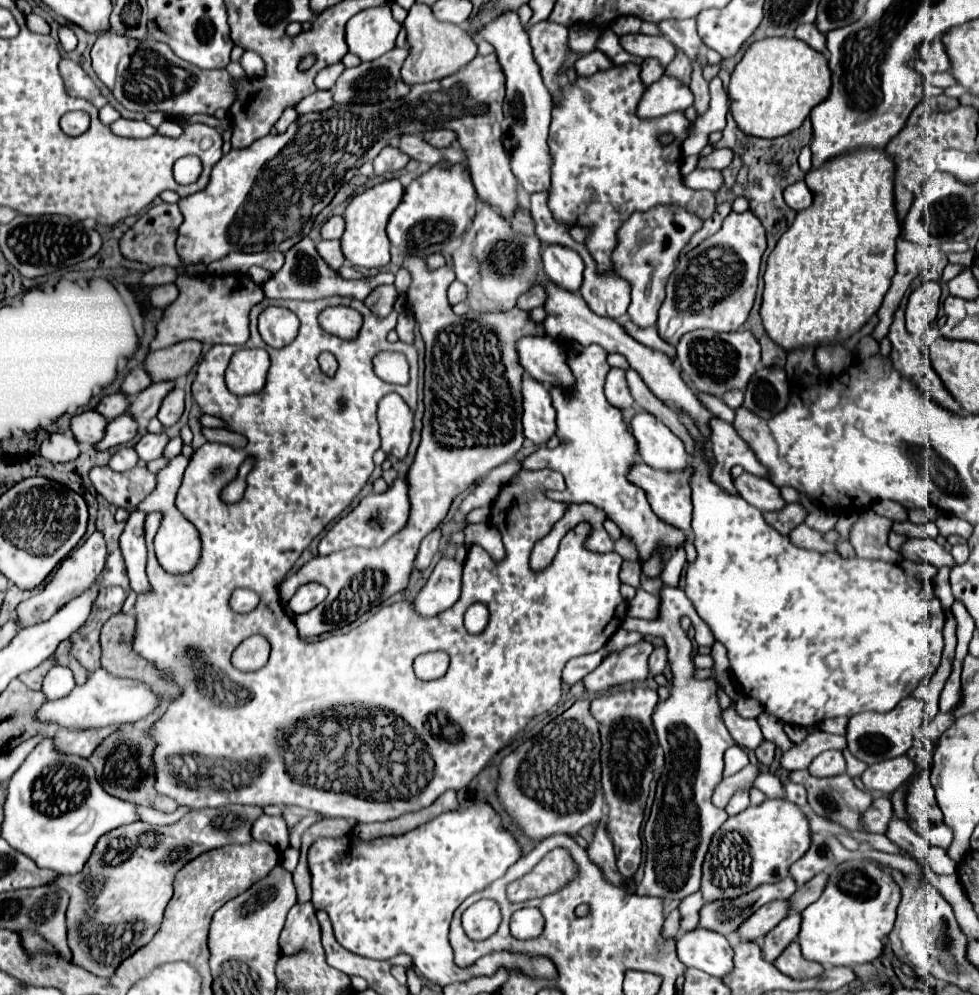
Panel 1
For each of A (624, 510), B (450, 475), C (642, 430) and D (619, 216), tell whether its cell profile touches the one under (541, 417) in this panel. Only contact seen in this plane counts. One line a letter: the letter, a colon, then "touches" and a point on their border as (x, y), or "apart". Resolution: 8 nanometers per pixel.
A: touches (554, 408)
B: touches (522, 408)
C: apart
D: apart

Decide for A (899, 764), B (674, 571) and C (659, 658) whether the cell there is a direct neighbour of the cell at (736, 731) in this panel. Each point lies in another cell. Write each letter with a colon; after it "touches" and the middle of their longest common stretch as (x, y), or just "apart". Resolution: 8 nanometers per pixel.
A: apart
B: apart
C: apart

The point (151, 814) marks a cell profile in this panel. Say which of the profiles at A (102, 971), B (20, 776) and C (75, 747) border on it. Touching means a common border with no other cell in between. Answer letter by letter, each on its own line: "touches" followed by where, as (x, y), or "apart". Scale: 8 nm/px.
A: touches (164, 825)
B: touches (136, 812)
C: apart

